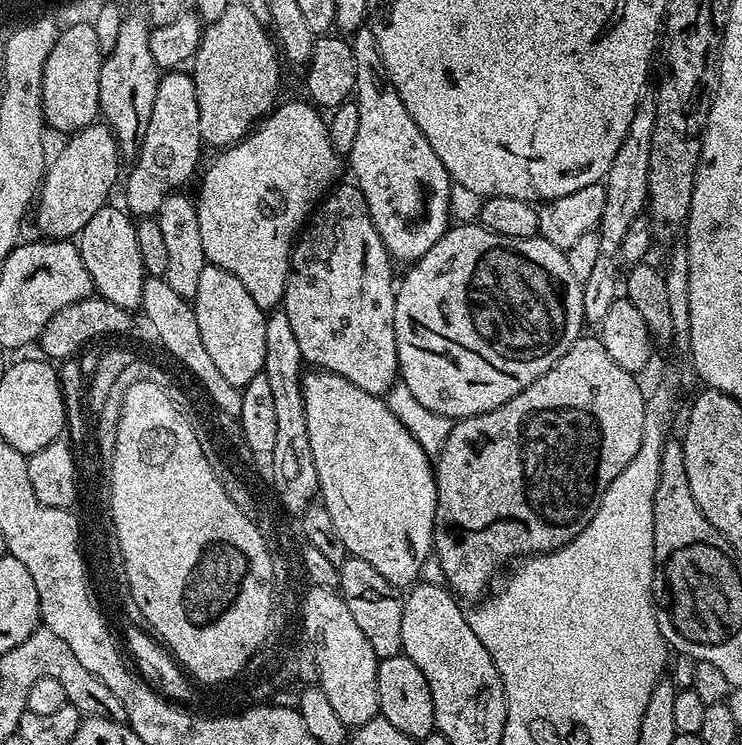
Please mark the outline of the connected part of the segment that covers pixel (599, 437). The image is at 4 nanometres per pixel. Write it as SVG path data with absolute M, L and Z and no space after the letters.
M581 335L580 339L575 340L570 346L570 350L566 350L566 354L562 354L562 358L558 358L558 362L554 362L554 366L550 366L550 370L546 370L546 374L542 374L542 378L530 382L530 386L526 386L526 390L514 394L514 398L510 398L510 402L506 402L486 414L467 416L464 420L455 421L442 446L440 455L435 457L436 525L432 531L432 547L434 559L440 563L440 569L444 575L443 583L457 597L465 596L466 599L473 600L473 602L479 601L489 591L488 583L491 582L496 567L503 562L504 556L512 556L515 552L524 552L523 554L553 552L554 549L573 540L578 534L582 534L582 530L586 530L590 518L594 518L610 482L614 482L614 478L618 478L618 474L622 474L622 470L626 470L626 466L630 466L634 454L638 454L638 446L642 446L646 392L640 389L640 384L636 381L639 379L633 373L618 366L618 362L614 362L614 358L610 358L610 354L606 354L606 346L599 338L595 335L588 335Z

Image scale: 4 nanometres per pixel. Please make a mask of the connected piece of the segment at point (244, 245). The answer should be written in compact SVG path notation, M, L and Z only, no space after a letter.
M281 103L263 121L264 128L257 127L244 139L223 149L217 155L220 157L208 169L203 169L200 196L195 197L198 231L202 234L202 250L208 263L234 274L234 278L246 286L250 298L254 298L254 302L258 302L258 306L265 310L281 307L288 269L292 266L294 241L316 205L337 183L340 164L342 168L341 157L328 137L325 117L311 103L303 103Z

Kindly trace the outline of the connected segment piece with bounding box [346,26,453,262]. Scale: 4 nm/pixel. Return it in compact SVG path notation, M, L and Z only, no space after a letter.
M371 27L351 33L350 43L354 50L358 134L354 146L346 153L346 164L352 167L351 179L366 198L374 230L378 230L389 256L396 262L415 262L450 227L452 177L446 166L442 166L442 158L434 154L434 146L426 142L426 134L418 130L418 122L410 118L410 110L406 110L402 98L398 98Z

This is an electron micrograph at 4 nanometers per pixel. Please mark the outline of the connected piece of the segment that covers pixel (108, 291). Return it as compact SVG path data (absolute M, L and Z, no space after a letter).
M105 204L98 214L94 214L94 218L90 218L90 222L86 222L78 237L78 247L92 279L95 295L99 299L114 302L114 306L135 310L141 307L146 273L142 266L142 253L138 251L138 234L133 217L123 207L115 208L114 204Z

